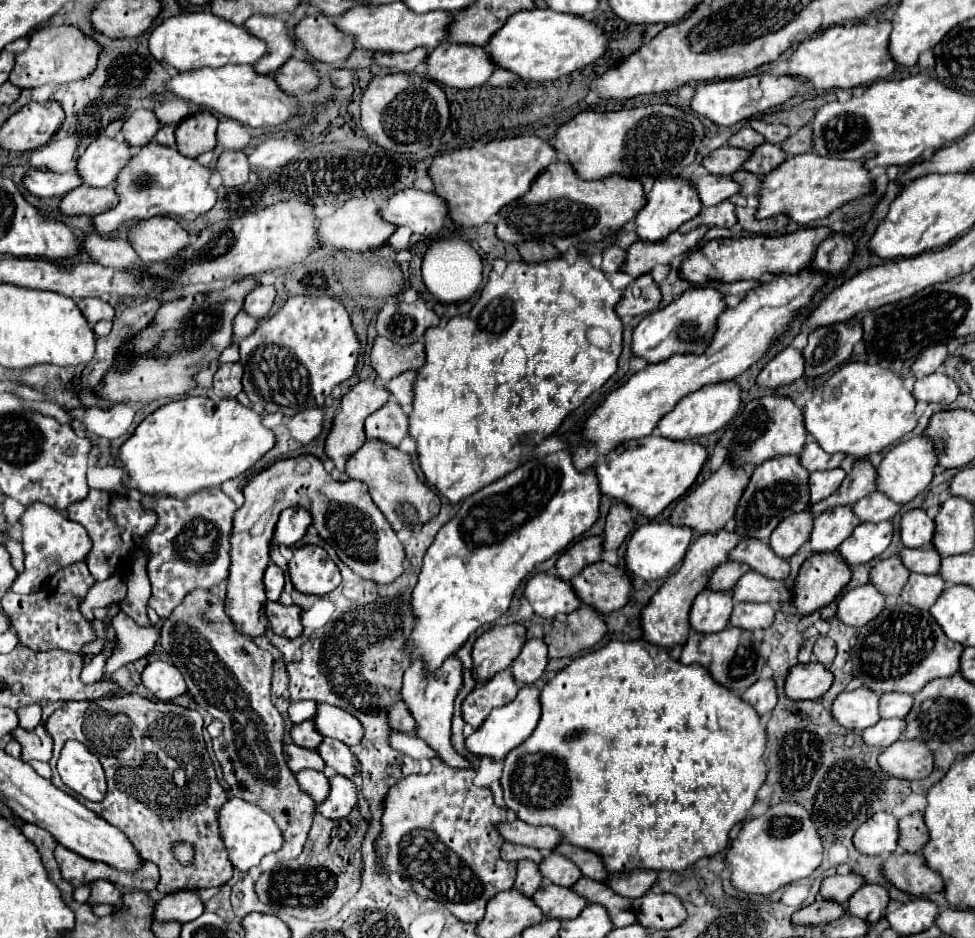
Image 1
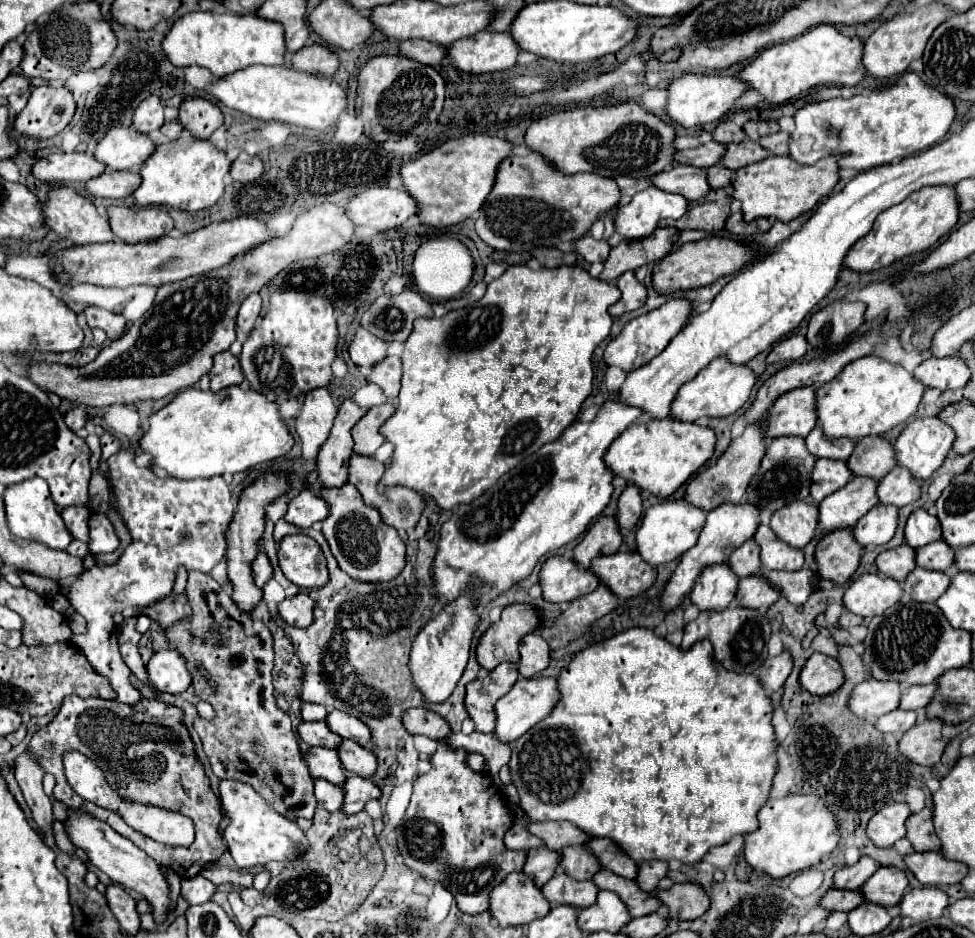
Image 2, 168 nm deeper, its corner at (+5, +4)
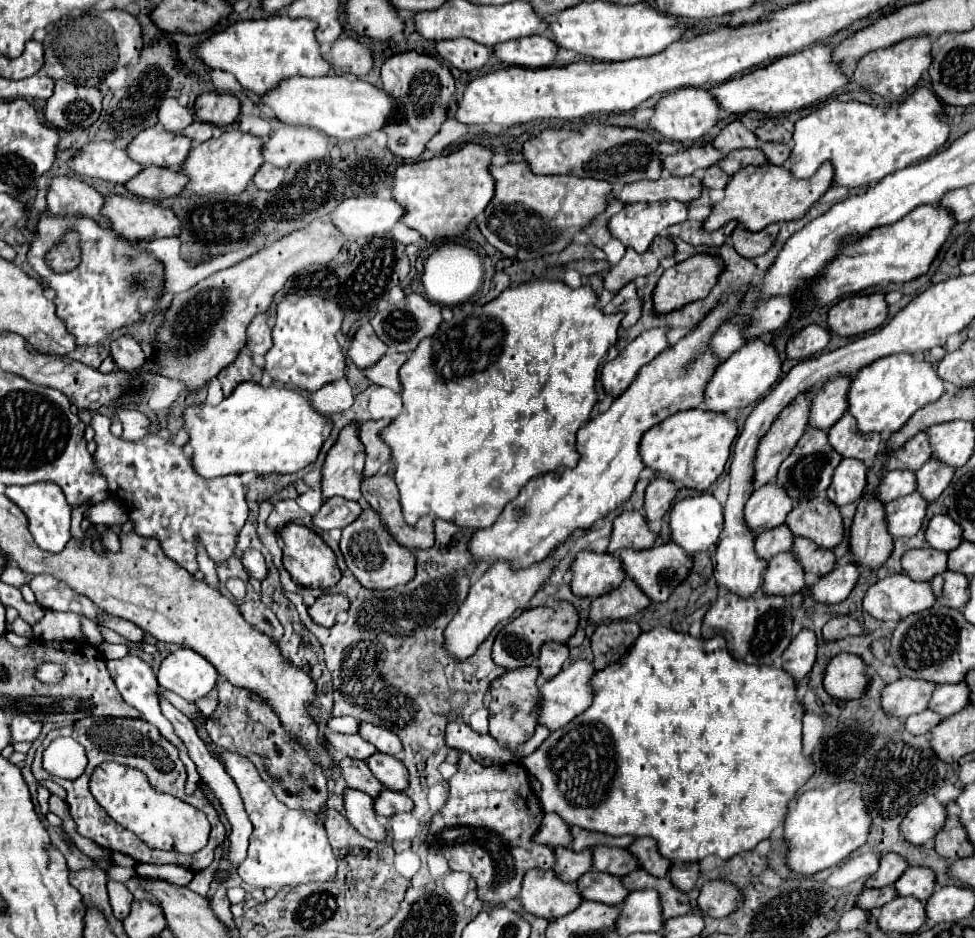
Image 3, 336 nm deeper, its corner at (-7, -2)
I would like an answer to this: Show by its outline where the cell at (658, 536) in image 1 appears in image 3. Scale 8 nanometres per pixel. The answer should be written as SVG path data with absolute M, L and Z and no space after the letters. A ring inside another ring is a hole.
M713 494L685 498L671 508L671 540L687 554L703 552L719 540L723 506Z

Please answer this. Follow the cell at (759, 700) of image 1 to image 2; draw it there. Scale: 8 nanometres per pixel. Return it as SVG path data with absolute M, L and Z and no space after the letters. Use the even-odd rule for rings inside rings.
M781 652L775 658L767 658L763 668L761 668L761 674L759 674L759 680L761 680L763 688L769 694L777 692L783 686L783 682L787 680L791 668L793 668L793 662L791 662L789 652Z

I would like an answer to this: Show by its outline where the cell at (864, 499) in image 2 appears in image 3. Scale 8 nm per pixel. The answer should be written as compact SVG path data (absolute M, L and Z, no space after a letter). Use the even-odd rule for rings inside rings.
M889 470L883 474L879 490L877 490L877 498L887 504L899 496L911 494L915 492L917 482L915 482L915 472L913 470Z

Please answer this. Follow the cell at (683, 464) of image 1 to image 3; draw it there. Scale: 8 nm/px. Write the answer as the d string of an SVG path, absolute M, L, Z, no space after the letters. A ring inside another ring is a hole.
M701 408L681 410L663 420L661 424L653 426L643 436L641 458L645 466L657 470L659 476L667 476L687 488L707 490L723 474L737 432L737 422L727 414Z

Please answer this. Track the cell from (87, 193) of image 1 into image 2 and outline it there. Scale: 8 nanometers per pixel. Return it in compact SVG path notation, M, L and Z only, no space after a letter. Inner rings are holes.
M105 170L101 176L89 180L85 184L85 194L97 196L97 198L127 198L133 188L141 184L141 178L137 172L111 172Z

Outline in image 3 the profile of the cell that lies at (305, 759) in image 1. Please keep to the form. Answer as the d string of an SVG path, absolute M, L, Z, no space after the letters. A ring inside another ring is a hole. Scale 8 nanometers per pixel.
M343 758L343 760L339 762L339 766L341 766L341 774L343 774L347 786L365 792L365 794L369 794L371 798L377 798L377 794L381 794L381 790L385 790L385 786L383 786L383 784L373 776L373 772L369 770L367 762Z

